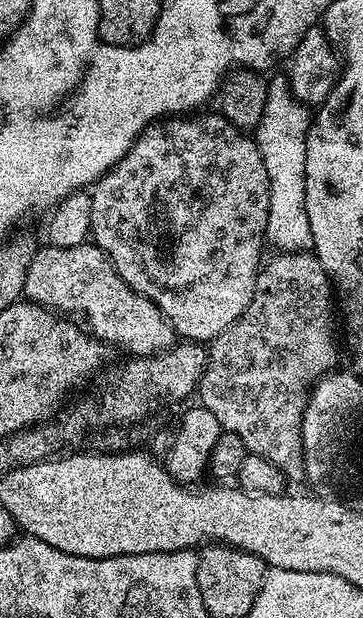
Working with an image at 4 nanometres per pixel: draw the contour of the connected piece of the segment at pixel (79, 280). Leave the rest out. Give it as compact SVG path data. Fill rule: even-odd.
M92 241L80 243L74 247L45 245L38 249L27 269L24 298L28 302L38 303L41 307L47 307L51 311L76 321L83 325L84 330L93 338L101 340L102 344L110 348L111 346L122 347L123 350L129 351L125 353L133 357L155 355L159 351L172 347L175 342L173 326L161 314L161 310L147 297L131 290L119 277L117 270L113 268L112 261Z

